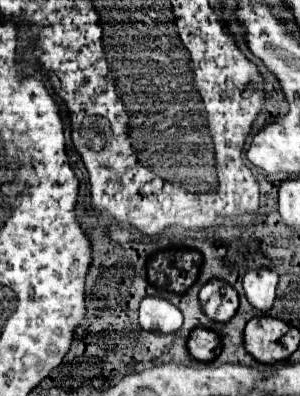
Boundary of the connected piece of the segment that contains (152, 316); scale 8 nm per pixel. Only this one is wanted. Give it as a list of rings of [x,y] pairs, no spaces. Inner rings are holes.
[[[147,296],[141,302],[139,308],[139,324],[147,332],[161,332],[161,334],[173,334],[181,328],[183,316],[177,306],[163,298]]]

